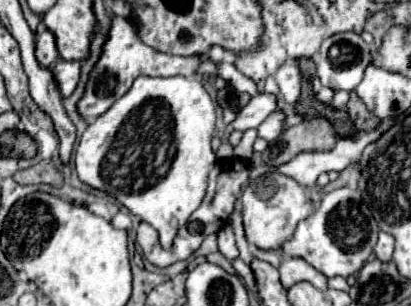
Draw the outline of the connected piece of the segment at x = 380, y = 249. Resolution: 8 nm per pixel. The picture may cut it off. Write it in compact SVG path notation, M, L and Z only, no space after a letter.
M380 231L380 235L378 235L378 243L376 243L376 247L374 247L374 255L376 255L376 259L380 259L380 261L386 263L386 261L392 259L392 251L394 251L394 239L392 239L392 235Z

